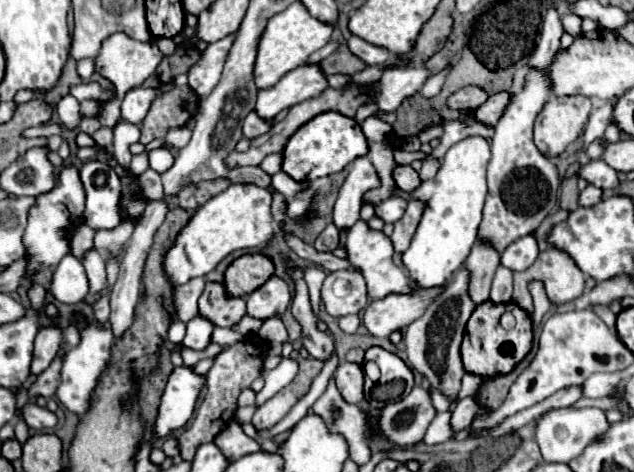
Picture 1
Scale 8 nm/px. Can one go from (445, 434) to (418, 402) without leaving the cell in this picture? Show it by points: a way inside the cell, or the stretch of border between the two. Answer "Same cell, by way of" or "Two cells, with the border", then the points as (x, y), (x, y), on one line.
Two cells, with the border (423, 441), (423, 436), (425, 435), (427, 428), (430, 426), (430, 423), (433, 421), (433, 418), (435, 418), (436, 413)

